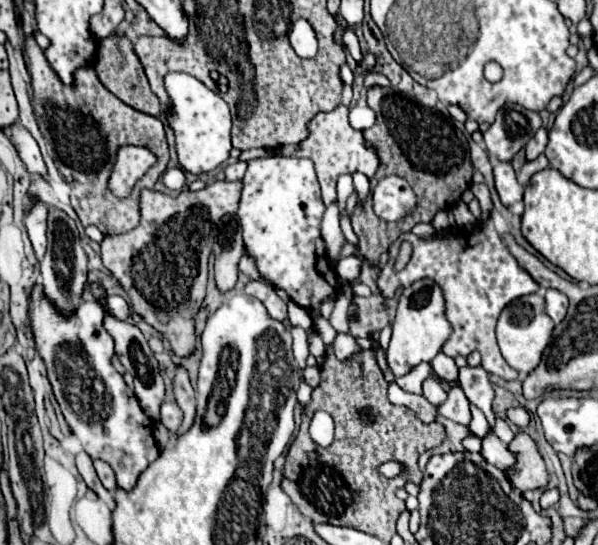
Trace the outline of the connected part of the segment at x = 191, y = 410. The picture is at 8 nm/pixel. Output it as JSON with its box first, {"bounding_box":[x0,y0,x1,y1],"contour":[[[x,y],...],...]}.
{"bounding_box":[173,367,195,435],"contour":[[[183,367],[177,369],[177,375],[173,379],[173,385],[175,385],[175,399],[177,399],[177,405],[181,407],[181,411],[185,413],[185,419],[183,419],[183,425],[179,427],[177,435],[181,433],[187,433],[193,425],[193,419],[195,419],[195,389],[191,387],[189,383],[189,375]]]}

